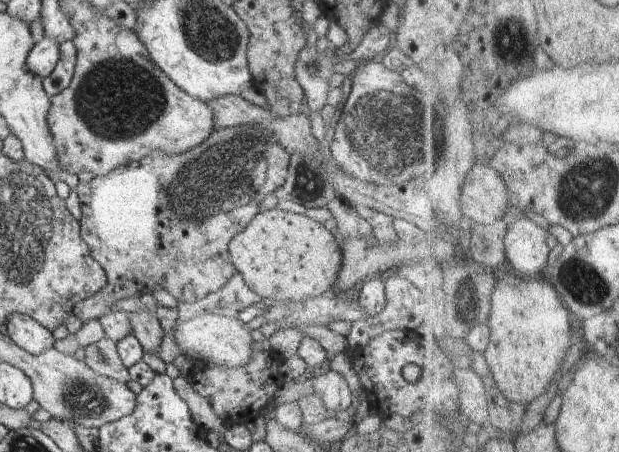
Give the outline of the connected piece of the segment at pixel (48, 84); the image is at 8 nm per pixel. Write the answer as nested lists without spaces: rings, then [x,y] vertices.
[[[72,41],[59,45],[60,57],[54,71],[43,79],[43,88],[49,96],[66,89],[73,78],[76,67],[77,48]]]

